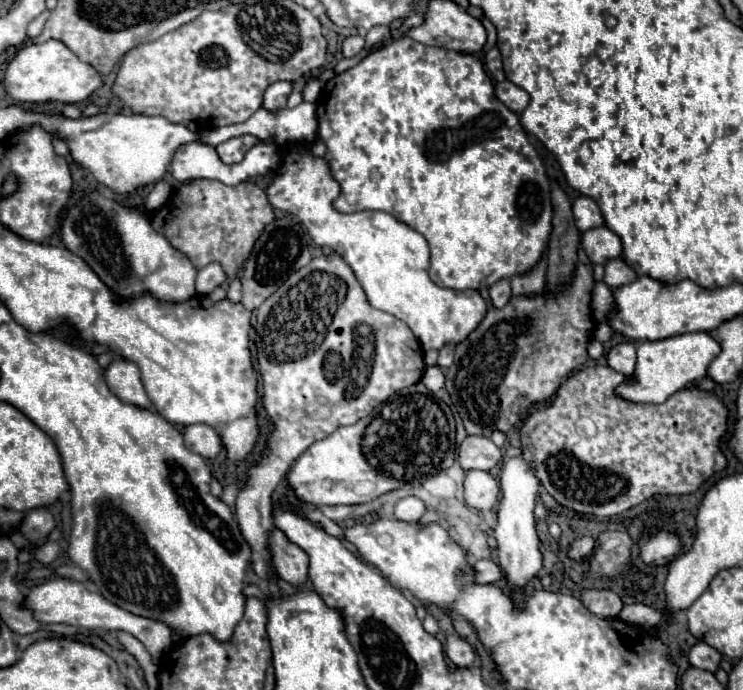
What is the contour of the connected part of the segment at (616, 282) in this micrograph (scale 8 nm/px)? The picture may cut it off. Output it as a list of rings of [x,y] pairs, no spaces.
[[[611,259],[607,265],[605,265],[605,283],[611,287],[611,289],[617,289],[625,283],[631,283],[635,281],[637,273],[623,261],[623,259]]]

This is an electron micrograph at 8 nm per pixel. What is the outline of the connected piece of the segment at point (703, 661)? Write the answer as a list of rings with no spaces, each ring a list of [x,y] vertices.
[[[695,643],[691,649],[689,649],[689,655],[687,655],[689,663],[697,669],[705,669],[705,671],[715,671],[719,667],[719,661],[721,661],[721,655],[717,649],[709,647],[707,643]]]

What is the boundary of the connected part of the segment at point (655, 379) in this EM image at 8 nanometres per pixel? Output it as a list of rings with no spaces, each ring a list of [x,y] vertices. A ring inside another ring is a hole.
[[[685,333],[661,341],[641,341],[637,343],[635,371],[627,381],[615,387],[615,395],[629,403],[663,403],[687,383],[703,379],[707,365],[719,355],[719,351],[719,343],[709,333]]]

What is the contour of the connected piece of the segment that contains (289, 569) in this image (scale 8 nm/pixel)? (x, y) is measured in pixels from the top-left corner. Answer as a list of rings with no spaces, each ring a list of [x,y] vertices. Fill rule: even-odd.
[[[279,529],[271,531],[269,543],[273,551],[273,567],[279,573],[279,577],[297,589],[303,587],[307,583],[307,569],[309,569],[307,553],[301,547],[289,543]]]

